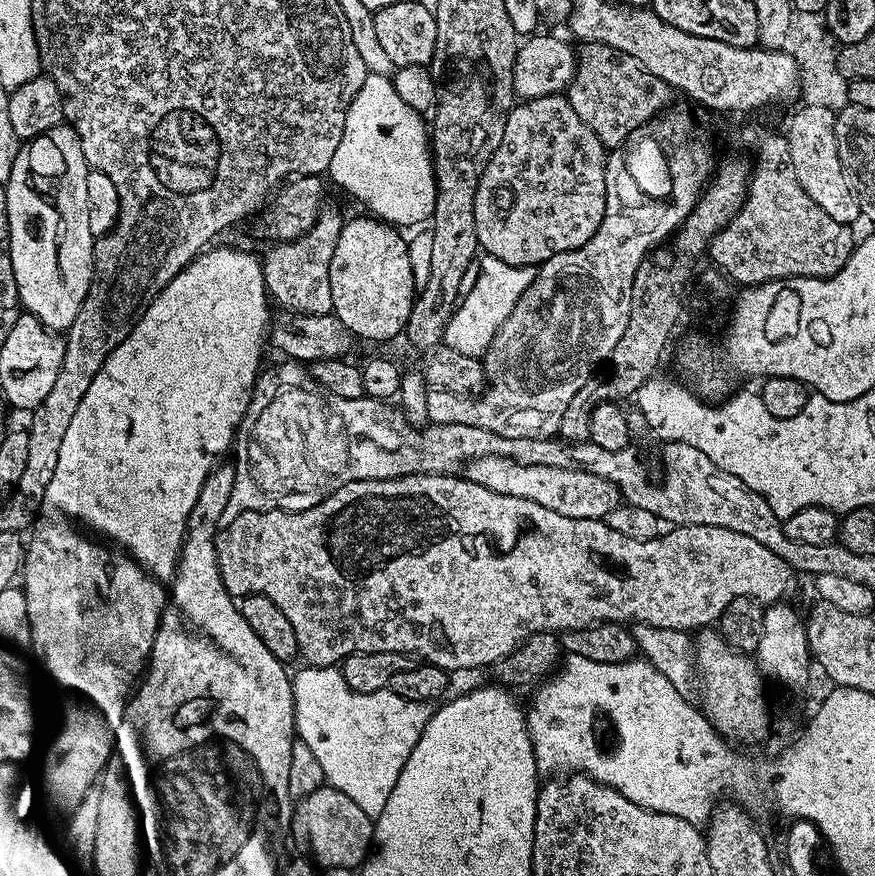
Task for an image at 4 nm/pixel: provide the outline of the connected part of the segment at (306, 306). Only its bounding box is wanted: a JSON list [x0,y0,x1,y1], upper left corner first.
[263,206,345,316]

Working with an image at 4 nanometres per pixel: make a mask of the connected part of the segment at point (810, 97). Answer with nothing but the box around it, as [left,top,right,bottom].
[782,10,848,111]

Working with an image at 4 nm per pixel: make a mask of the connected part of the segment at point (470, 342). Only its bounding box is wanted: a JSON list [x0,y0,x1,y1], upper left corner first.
[443,254,537,358]

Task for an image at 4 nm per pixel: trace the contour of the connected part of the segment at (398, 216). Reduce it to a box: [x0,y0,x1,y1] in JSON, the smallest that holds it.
[327,75,436,230]

